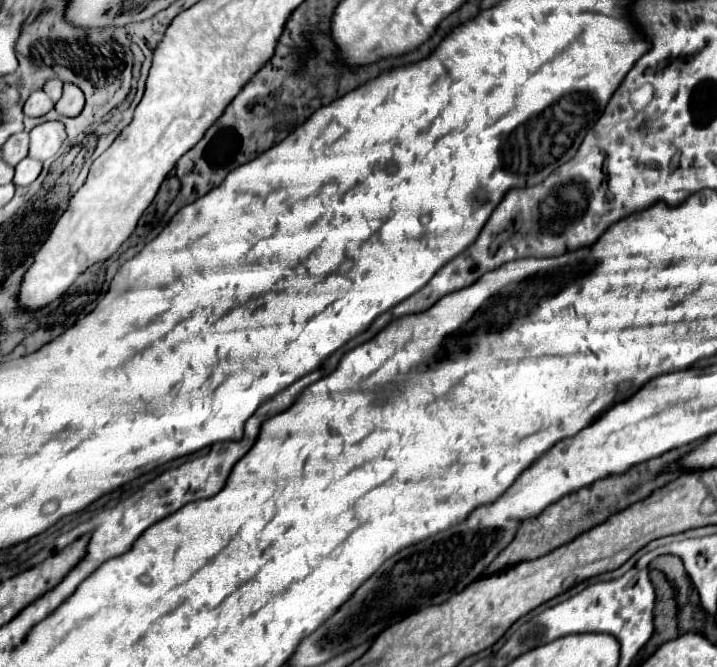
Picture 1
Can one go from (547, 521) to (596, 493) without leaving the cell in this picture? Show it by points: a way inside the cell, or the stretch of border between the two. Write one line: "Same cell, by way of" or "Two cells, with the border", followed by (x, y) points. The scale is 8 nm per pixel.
Same cell, by way of (575, 514)

